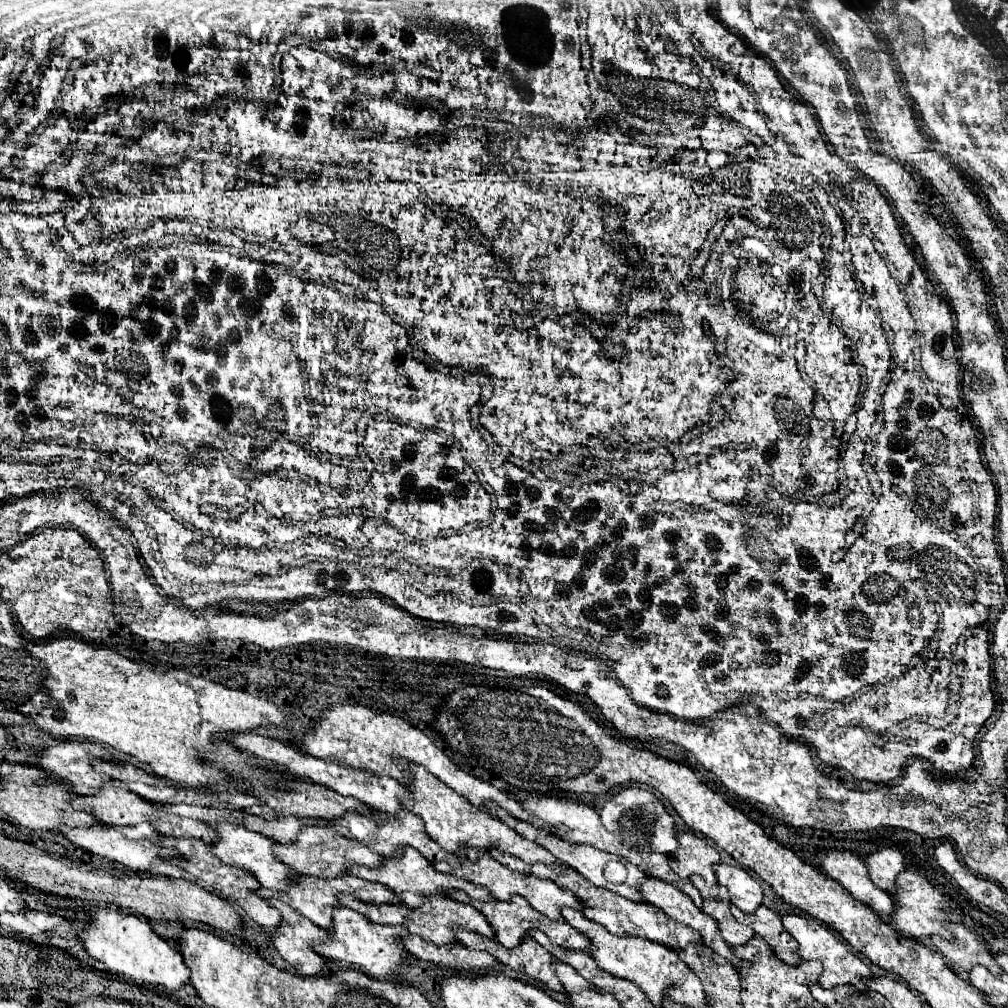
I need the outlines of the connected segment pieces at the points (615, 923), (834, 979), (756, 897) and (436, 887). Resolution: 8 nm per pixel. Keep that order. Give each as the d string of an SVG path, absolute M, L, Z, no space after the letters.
M491 848L489 854L501 862L503 866L511 868L511 870L517 870L517 872L523 872L523 874L533 874L537 878L543 878L543 880L551 880L555 882L561 890L569 890L577 896L577 900L583 904L583 914L603 926L607 926L607 930L611 930L613 934L635 934L635 936L641 936L641 938L647 938L647 940L653 940L653 942L663 942L665 946L687 946L687 944L701 944L701 938L699 934L695 934L695 930L691 930L689 926L683 926L675 920L671 920L661 908L655 908L647 902L631 902L631 900L625 900L623 896L615 894L615 892L609 892L609 890L603 890L591 882L587 882L587 878L583 878L577 870L571 870L571 866L563 866L563 864L527 864L523 860L519 860L517 856L513 854L507 854L499 848Z
M783 914L783 928L793 936L797 942L797 956L803 960L819 960L823 964L823 972L819 976L821 988L833 988L839 984L857 984L857 966L861 966L861 960L847 950L847 946L833 936L827 928L823 928L815 918L809 916L797 916L797 914Z
M719 862L713 866L717 884L725 886L729 890L731 902L743 910L745 914L751 914L757 906L763 902L763 890L757 880L753 880L745 870L737 866L729 866L725 862Z
M403 848L401 850L401 856L397 858L383 858L383 862L377 866L377 868L361 868L361 866L351 866L349 868L349 874L355 874L355 876L361 876L361 878L367 878L367 880L373 880L373 882L379 882L383 886L387 886L395 896L397 900L407 906L407 908L415 908L419 906L419 902L423 900L421 894L445 894L445 888L461 888L465 890L471 898L475 900L493 900L491 894L487 894L487 890L483 890L481 886L475 886L467 880L461 880L453 874L443 874L443 872L437 872L429 860L417 852L415 848Z

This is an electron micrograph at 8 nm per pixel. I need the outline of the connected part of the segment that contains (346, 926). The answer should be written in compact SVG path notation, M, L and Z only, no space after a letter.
M337 906L333 910L333 924L331 924L331 928L327 932L329 932L329 938L325 942L321 940L321 942L311 944L311 948L317 950L319 956L343 960L343 962L353 964L355 968L359 968L359 970L375 976L375 978L381 978L381 976L393 978L395 970L397 970L397 964L401 960L405 960L405 958L411 958L403 950L403 944L399 940L399 936L409 934L407 928L369 922L363 914L359 914L359 912L351 910L351 908L345 908L345 906Z

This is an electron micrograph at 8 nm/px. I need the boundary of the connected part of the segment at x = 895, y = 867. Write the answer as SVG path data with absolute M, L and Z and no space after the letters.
M883 848L869 854L865 858L865 866L875 886L881 890L893 890L897 874L905 870L905 858L897 848Z

